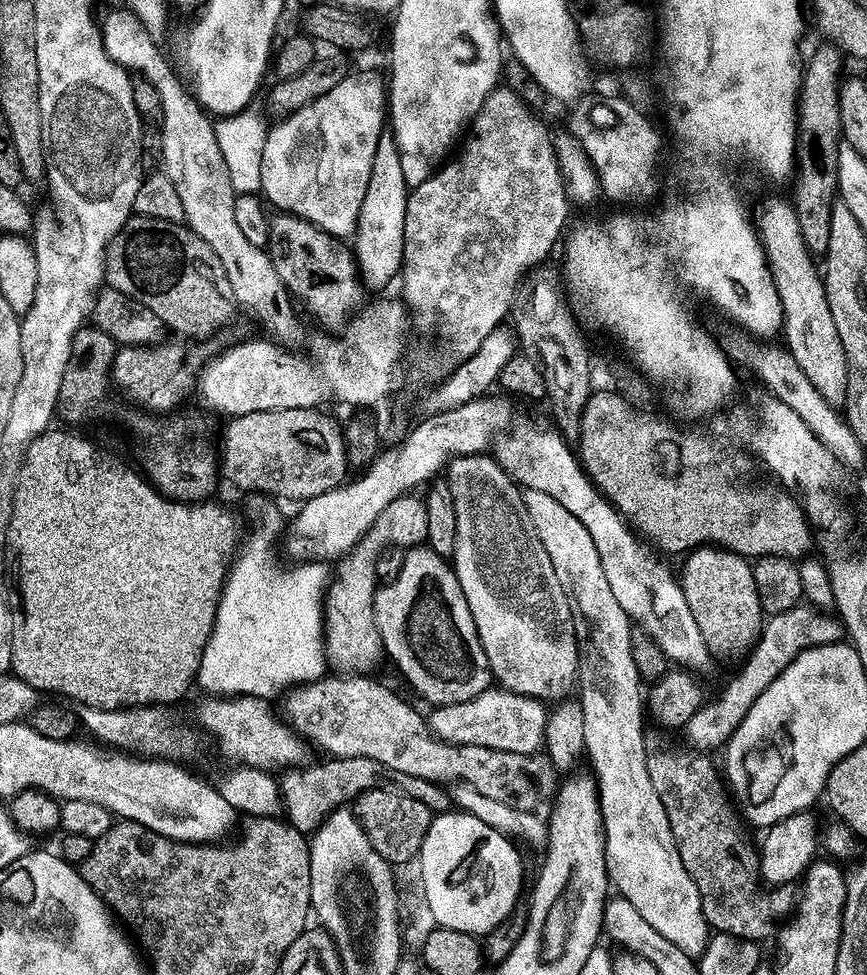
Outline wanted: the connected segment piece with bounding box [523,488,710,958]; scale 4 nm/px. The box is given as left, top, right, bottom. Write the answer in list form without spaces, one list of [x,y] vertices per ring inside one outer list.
[[[526,488],[523,491],[523,504],[526,506],[527,513],[530,514],[530,520],[534,524],[535,533],[541,539],[542,544],[546,549],[546,554],[549,555],[553,563],[554,571],[558,577],[558,582],[562,583],[562,588],[565,590],[571,604],[573,611],[577,617],[588,621],[586,624],[586,638],[580,644],[580,655],[582,657],[582,667],[578,672],[578,690],[580,688],[580,699],[578,705],[582,710],[582,717],[585,718],[585,742],[584,751],[587,759],[592,759],[590,765],[591,771],[596,777],[596,789],[600,791],[600,813],[604,819],[604,861],[606,862],[606,870],[608,871],[608,878],[611,887],[615,889],[619,895],[625,896],[628,901],[634,906],[634,910],[638,910],[638,914],[642,914],[642,918],[646,918],[646,922],[650,922],[650,926],[654,926],[654,930],[658,930],[658,934],[662,934],[662,938],[666,938],[666,942],[674,942],[674,946],[678,946],[678,950],[682,950],[686,955],[693,958],[699,958],[704,953],[704,947],[708,945],[710,939],[710,929],[706,918],[702,914],[702,898],[698,898],[698,886],[694,886],[694,878],[690,878],[690,874],[686,874],[686,866],[682,866],[682,858],[678,854],[678,846],[674,842],[674,834],[670,830],[670,822],[666,818],[666,810],[662,810],[662,798],[658,798],[658,790],[654,790],[654,782],[650,782],[650,774],[648,773],[648,753],[649,749],[644,748],[644,708],[646,712],[646,704],[640,701],[640,687],[642,681],[638,670],[634,666],[634,654],[632,653],[631,630],[633,624],[626,612],[618,604],[618,601],[613,595],[613,591],[606,579],[606,575],[596,550],[596,544],[592,540],[588,530],[584,528],[583,524],[578,521],[575,516],[567,512],[565,508],[560,505],[558,500],[554,500],[552,496],[548,496],[546,492],[532,488]]]

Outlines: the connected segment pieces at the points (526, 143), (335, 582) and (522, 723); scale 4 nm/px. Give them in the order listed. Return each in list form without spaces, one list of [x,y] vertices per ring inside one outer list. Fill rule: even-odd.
[[[497,86],[488,93],[459,148],[426,182],[415,185],[408,193],[402,296],[408,308],[413,304],[440,308],[440,314],[444,312],[442,316],[452,316],[472,336],[487,336],[505,323],[526,274],[549,259],[556,239],[558,244],[569,223],[570,201],[564,189],[564,173],[556,157],[553,133],[548,133],[547,126],[512,88]]]
[[[412,492],[403,493],[382,510],[369,530],[358,543],[342,556],[338,568],[327,585],[323,606],[322,620],[325,634],[325,659],[339,675],[367,675],[374,669],[378,660],[383,659],[384,651],[380,631],[377,628],[376,611],[373,602],[380,578],[378,562],[386,544],[401,548],[419,547],[427,539],[428,514],[423,497],[416,497]]]
[[[490,686],[464,703],[433,707],[426,723],[430,733],[444,743],[480,745],[488,749],[506,750],[507,753],[535,755],[544,744],[548,710],[543,704],[537,697],[518,695],[500,686]]]

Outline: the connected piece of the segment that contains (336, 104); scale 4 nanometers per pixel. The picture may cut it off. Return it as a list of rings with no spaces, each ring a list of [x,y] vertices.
[[[360,72],[357,76],[337,79],[316,99],[302,107],[289,111],[285,120],[267,129],[262,150],[262,185],[272,200],[285,204],[285,209],[324,229],[333,238],[352,238],[356,233],[359,207],[370,180],[374,152],[379,135],[386,128],[386,84],[372,72]]]

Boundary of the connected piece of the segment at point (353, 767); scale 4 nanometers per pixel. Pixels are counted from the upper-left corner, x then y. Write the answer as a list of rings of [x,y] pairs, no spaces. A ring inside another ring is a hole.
[[[333,757],[320,764],[310,764],[287,769],[279,779],[281,803],[291,827],[299,832],[311,834],[319,828],[321,822],[329,813],[355,801],[367,789],[394,787],[397,791],[406,793],[408,797],[416,798],[434,814],[447,812],[451,809],[449,793],[437,781],[415,778],[412,774],[390,770],[372,758],[340,758]]]

